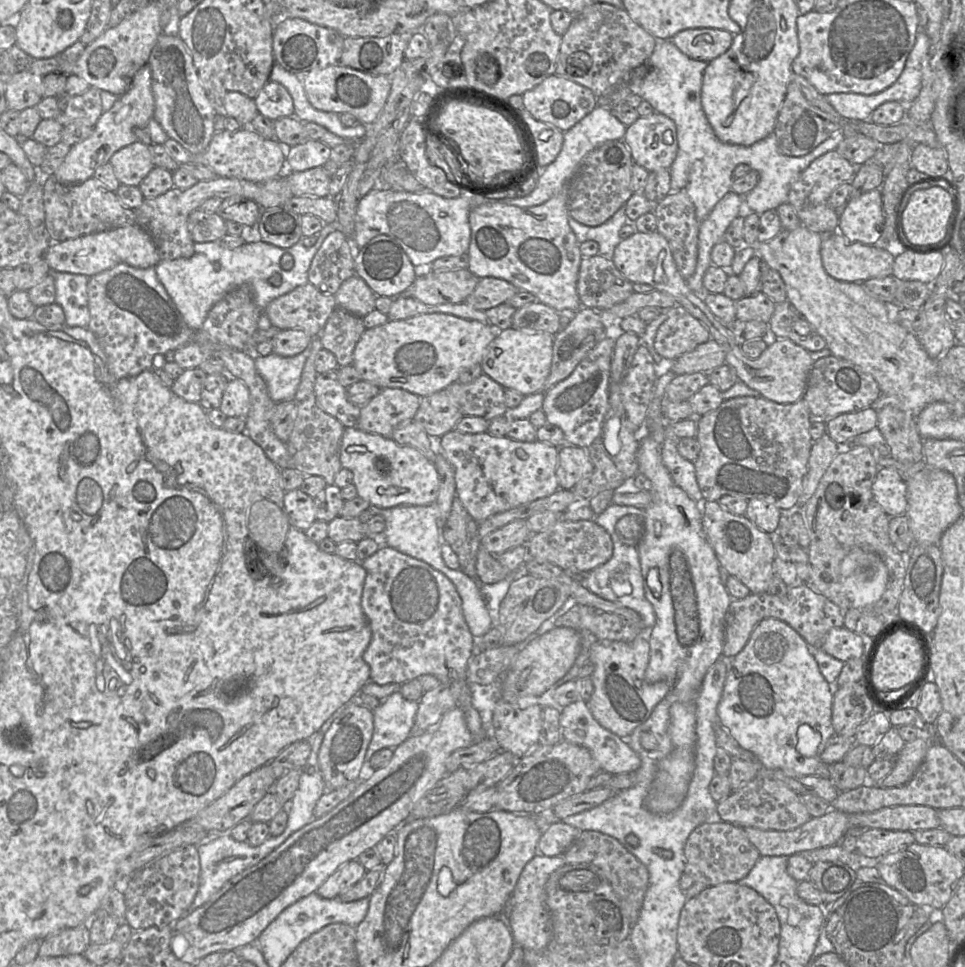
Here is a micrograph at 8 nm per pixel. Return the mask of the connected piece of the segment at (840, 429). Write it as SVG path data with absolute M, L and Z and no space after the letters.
M872 407L843 413L826 421L826 432L835 443L843 443L877 429L877 412Z

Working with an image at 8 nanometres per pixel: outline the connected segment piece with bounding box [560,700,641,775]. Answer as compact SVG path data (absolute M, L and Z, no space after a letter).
M575 701L561 709L560 727L562 739L586 748L601 771L612 775L634 773L641 765L641 758L619 736L602 727L593 717L587 702Z

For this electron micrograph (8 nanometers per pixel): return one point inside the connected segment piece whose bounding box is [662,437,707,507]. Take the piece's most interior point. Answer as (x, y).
(682, 471)

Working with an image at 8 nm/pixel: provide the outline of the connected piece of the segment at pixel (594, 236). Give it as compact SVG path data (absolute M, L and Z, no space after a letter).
M625 204L605 223L589 227L583 225L569 216L568 223L575 234L579 244L593 240L599 245L598 255L607 260L612 260L614 250L620 243L619 231L628 222L625 213Z

